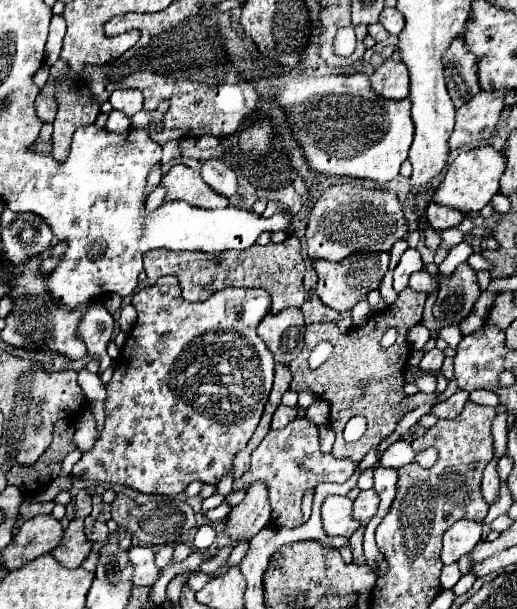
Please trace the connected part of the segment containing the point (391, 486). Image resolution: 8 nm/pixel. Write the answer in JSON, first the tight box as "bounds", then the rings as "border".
{"bounds":[368,467,398,529],"border":[[[386,467],[374,469],[374,489],[380,495],[380,507],[378,507],[378,515],[368,523],[368,527],[376,529],[380,519],[388,513],[388,509],[394,501],[394,493],[396,493],[396,481],[398,481],[396,469],[386,469]]]}

